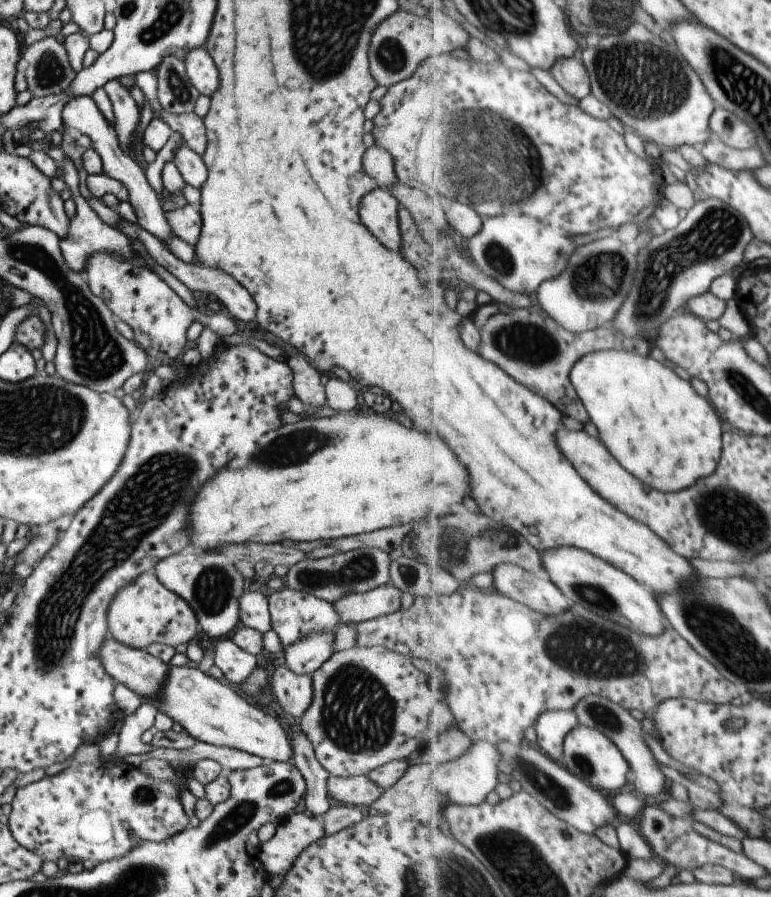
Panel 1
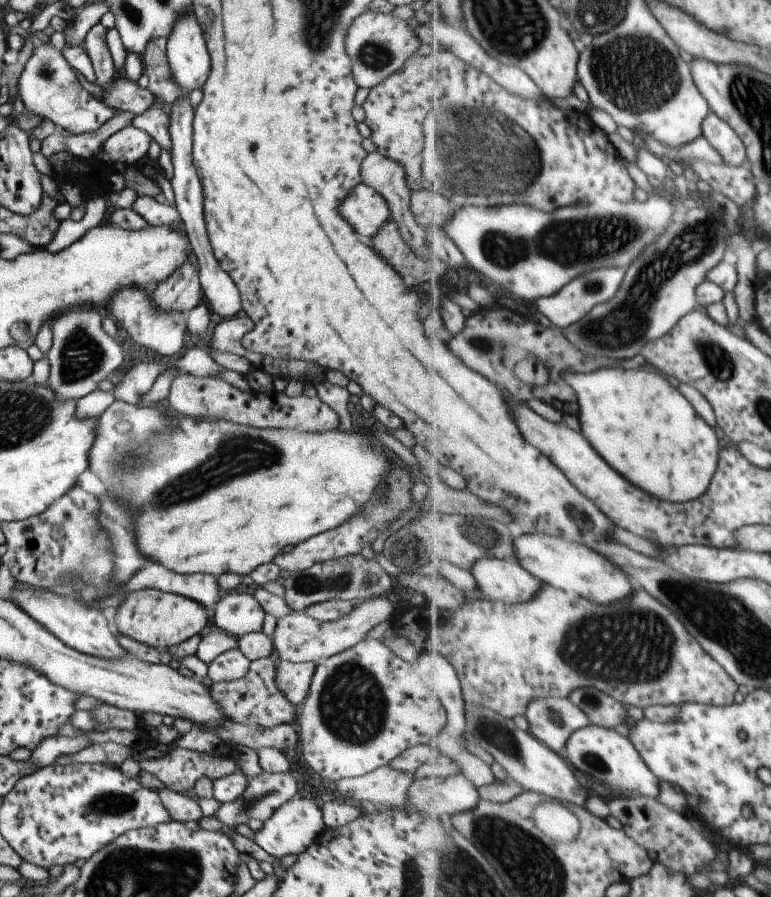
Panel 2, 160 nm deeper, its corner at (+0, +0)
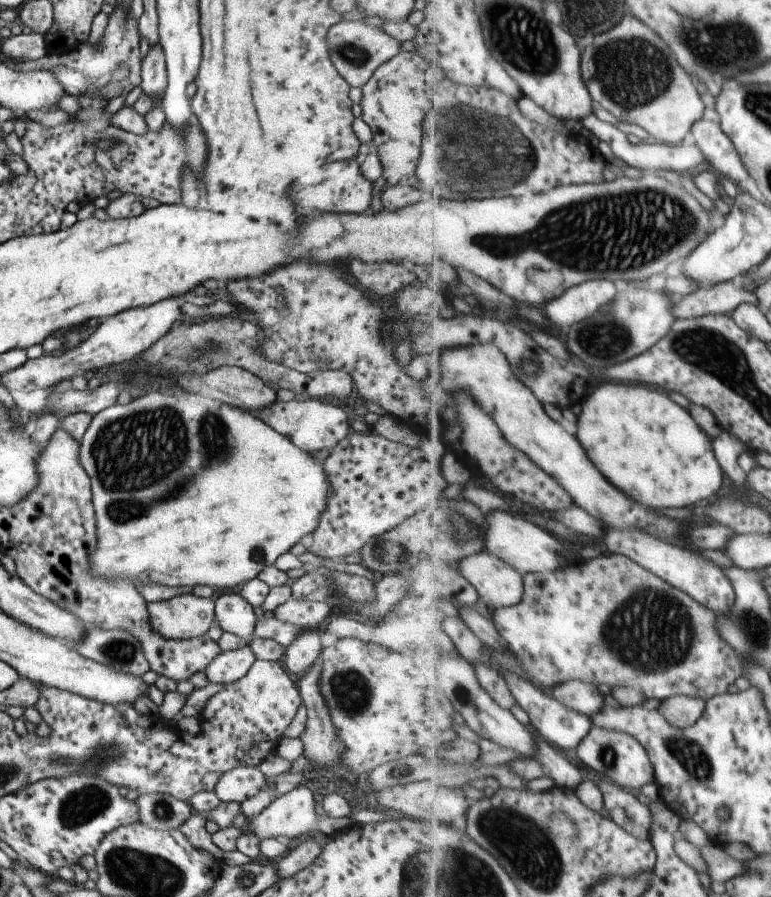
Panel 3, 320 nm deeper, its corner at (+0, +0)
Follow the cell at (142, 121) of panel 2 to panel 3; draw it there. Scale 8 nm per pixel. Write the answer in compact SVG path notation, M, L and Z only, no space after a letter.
M153 43L145 58L140 62L141 95L147 100L153 100L151 107L160 105L162 94L166 86L166 68L161 46Z

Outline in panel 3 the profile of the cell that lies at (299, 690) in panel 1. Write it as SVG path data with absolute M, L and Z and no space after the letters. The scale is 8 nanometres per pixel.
M317 628L305 629L285 648L285 666L283 667L289 675L296 677L309 669L318 661L322 650Z

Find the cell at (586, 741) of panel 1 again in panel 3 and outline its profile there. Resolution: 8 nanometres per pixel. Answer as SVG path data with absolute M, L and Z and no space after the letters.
M594 726L576 751L578 758L587 767L628 791L635 793L643 784L657 782L655 768L649 759L648 751L631 734Z

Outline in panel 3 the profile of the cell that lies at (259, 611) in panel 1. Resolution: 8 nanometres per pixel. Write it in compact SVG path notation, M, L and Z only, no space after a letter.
M221 594L215 600L214 621L217 621L222 631L239 636L246 644L249 644L257 622L252 607L239 594Z

